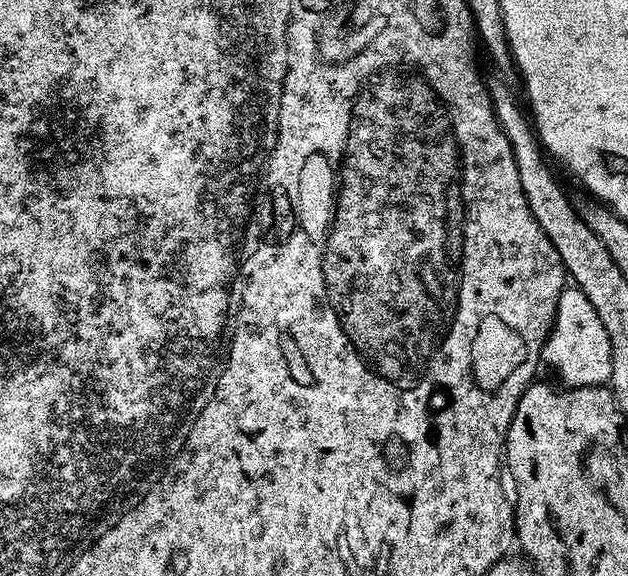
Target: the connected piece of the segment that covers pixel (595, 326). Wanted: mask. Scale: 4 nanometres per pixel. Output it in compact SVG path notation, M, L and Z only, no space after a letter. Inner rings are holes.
M565 287L563 294L558 298L556 321L544 339L540 359L560 375L559 383L564 386L576 381L579 387L604 386L611 381L612 347L610 338L606 334L606 326L602 326L602 318L598 318L598 310L590 306L586 294L582 294L579 288ZM572 360L576 360L576 368L572 368ZM579 376L580 380L576 380Z

